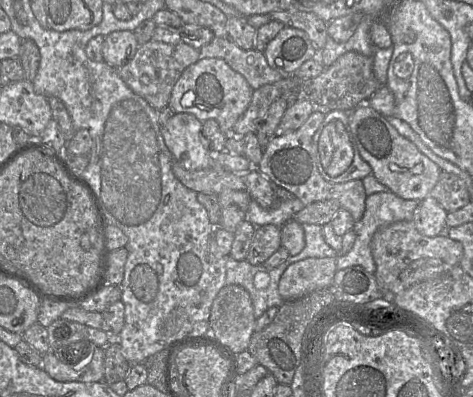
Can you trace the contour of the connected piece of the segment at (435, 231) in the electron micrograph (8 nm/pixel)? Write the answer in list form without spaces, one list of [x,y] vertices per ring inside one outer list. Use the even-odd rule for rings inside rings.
[[[429,196],[418,203],[412,222],[423,236],[436,237],[447,228],[447,214],[448,212],[434,198]]]

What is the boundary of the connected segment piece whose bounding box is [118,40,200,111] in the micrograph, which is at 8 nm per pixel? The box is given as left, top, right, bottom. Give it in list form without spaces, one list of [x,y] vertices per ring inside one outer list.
[[[150,40],[138,46],[134,57],[118,69],[118,74],[134,93],[160,111],[168,106],[172,90],[184,70],[199,59],[199,50],[185,42],[167,44]]]

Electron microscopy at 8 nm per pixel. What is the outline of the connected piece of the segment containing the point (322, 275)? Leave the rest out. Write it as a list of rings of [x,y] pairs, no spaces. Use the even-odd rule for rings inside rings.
[[[306,258],[292,263],[281,275],[278,292],[284,301],[300,299],[314,291],[329,289],[337,272],[337,259]]]

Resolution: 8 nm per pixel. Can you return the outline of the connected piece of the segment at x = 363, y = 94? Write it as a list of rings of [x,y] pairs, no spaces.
[[[350,51],[341,55],[332,65],[326,67],[320,75],[314,78],[302,79],[296,75],[285,75],[273,84],[255,89],[251,103],[235,123],[232,135],[244,137],[249,133],[257,133],[271,104],[278,99],[283,99],[288,104],[308,100],[331,110],[351,112],[356,107],[367,104],[367,101],[380,86],[373,72],[373,59]]]

